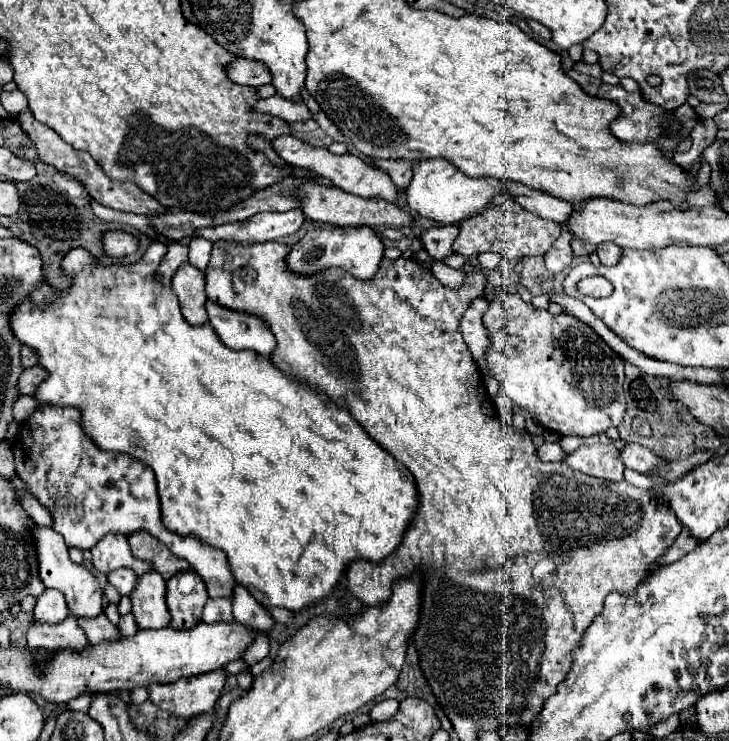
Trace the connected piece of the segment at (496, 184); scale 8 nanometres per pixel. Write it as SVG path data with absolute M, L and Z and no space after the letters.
M428 159L428 161L418 161L414 165L414 177L412 177L412 183L410 183L406 195L408 195L410 209L414 209L420 217L426 217L430 221L446 225L446 223L462 223L464 219L476 215L502 189L504 189L504 181L500 181L500 179L464 177L460 171L456 171L450 165L450 161Z

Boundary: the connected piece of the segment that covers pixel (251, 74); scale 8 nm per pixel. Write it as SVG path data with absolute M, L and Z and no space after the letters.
M244 59L230 61L226 65L226 77L238 85L250 85L250 87L260 87L272 81L264 65L256 65L256 61L244 61Z

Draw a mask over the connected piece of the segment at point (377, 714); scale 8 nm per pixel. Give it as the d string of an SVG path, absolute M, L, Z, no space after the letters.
M386 699L386 701L378 703L378 705L374 705L374 707L372 707L372 711L370 711L372 721L388 721L390 717L394 717L394 715L396 715L398 705L400 705L400 703L398 703L396 699Z

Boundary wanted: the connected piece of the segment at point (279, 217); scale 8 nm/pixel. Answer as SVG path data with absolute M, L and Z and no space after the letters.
M290 209L284 213L256 213L246 221L202 229L198 235L208 241L278 241L286 235L296 233L302 227L302 223L304 215L300 213L300 209Z

